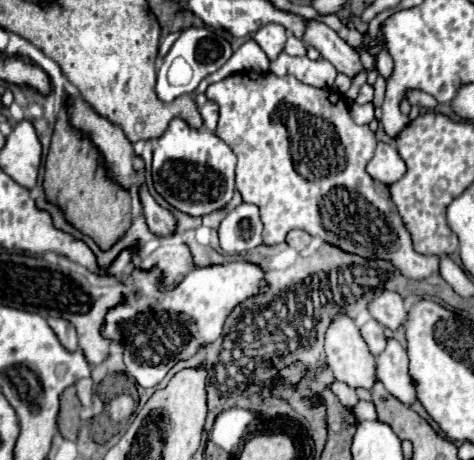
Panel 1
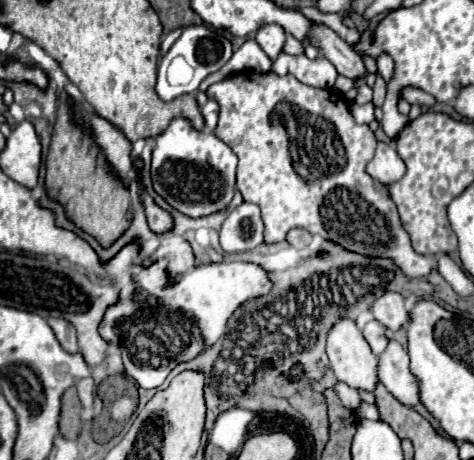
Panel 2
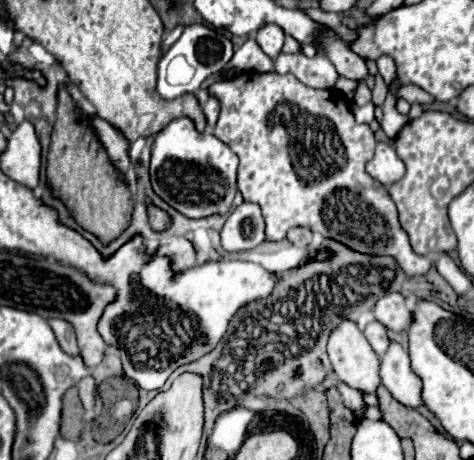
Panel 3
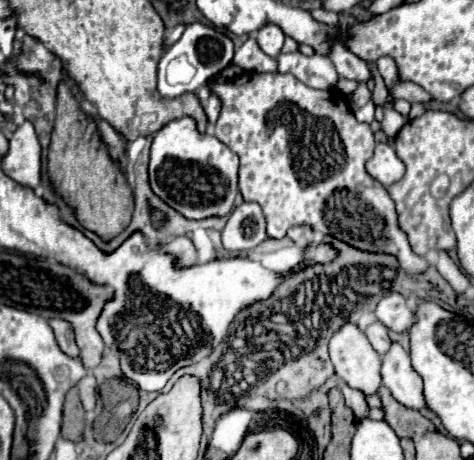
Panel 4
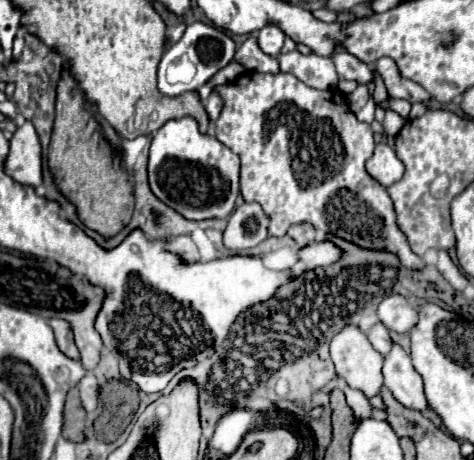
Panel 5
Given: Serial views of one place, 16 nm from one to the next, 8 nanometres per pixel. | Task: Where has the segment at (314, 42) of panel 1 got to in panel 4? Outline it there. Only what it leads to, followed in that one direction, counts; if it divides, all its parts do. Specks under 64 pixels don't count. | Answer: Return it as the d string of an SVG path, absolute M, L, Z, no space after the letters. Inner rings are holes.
M340 42L332 44L332 52L330 52L330 60L336 66L336 72L348 80L356 80L356 82L368 82L372 78L372 72L368 68L366 62L362 62L358 56L354 56L352 52L348 52Z

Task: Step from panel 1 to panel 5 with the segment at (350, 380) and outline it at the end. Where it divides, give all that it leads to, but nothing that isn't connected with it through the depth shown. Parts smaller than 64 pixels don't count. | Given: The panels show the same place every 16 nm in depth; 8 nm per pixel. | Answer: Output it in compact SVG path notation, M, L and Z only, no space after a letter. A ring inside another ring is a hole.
M348 326L348 328L344 328L344 332L336 334L332 338L332 344L330 344L330 356L332 356L332 362L336 366L338 376L342 380L346 380L346 384L350 388L364 392L366 398L378 396L382 392L382 388L384 388L384 374L382 374L384 356L372 348L368 336L364 332L360 332L360 328Z

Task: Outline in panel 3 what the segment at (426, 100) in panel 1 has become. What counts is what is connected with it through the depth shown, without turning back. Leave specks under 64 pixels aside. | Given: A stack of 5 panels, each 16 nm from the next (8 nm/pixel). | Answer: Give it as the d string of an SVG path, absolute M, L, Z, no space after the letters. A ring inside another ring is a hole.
M400 84L400 86L396 86L394 94L398 98L408 100L410 104L414 104L414 102L418 102L418 104L430 104L430 102L434 102L434 98L428 92L424 92L420 86L416 86L416 84Z

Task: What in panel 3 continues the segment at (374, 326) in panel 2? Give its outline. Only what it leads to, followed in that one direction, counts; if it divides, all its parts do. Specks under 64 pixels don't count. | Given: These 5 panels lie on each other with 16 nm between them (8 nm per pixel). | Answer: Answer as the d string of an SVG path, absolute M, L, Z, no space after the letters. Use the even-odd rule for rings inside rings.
M380 322L368 324L366 330L364 330L364 336L368 338L368 342L372 344L374 352L378 352L378 354L384 354L388 350L388 346L390 346L390 338L386 336L386 328Z

